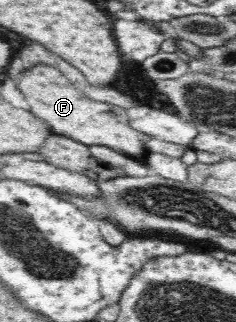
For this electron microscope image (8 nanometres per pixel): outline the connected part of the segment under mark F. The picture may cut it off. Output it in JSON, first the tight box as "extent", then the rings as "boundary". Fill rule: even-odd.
{"extent":[16,64,149,157],"boundary":[[[45,64],[34,66],[29,71],[19,73],[16,87],[23,93],[32,114],[47,123],[53,134],[69,137],[88,146],[106,145],[129,157],[147,155],[144,143],[149,135],[137,132],[130,126],[126,109],[92,100],[87,94],[79,93],[59,69]]]}

